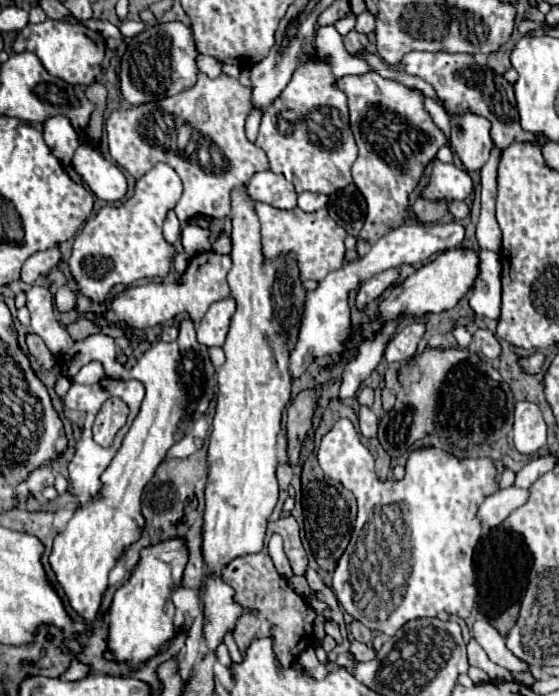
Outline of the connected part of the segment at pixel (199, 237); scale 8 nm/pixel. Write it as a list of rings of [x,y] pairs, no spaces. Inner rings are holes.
[[[189,223],[181,231],[181,243],[183,243],[183,249],[185,249],[187,255],[197,255],[197,253],[203,253],[203,251],[211,249],[209,231],[195,225],[195,223]]]

